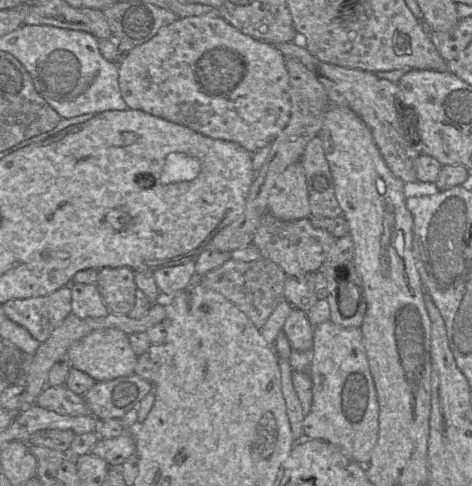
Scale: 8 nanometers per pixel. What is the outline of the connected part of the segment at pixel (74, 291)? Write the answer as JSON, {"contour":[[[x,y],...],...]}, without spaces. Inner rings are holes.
{"contour":[[[71,283],[72,314],[79,318],[106,317],[110,310],[96,284]]]}

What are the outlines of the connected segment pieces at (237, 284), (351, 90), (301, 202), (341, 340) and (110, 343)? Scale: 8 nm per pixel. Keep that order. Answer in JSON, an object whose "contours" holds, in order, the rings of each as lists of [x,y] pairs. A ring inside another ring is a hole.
{"contours":[[[[229,259],[220,267],[207,272],[203,276],[194,274],[190,285],[201,285],[220,293],[241,310],[255,327],[261,329],[276,306],[285,299],[285,279],[284,271],[271,260],[259,259],[241,262]]],[[[282,43],[276,46],[287,58],[295,58],[305,65],[323,85],[331,104],[343,106],[353,111],[370,129],[374,142],[385,163],[392,173],[405,184],[417,181],[413,167],[414,160],[420,155],[416,144],[405,135],[397,109],[398,83],[379,78],[375,74],[359,69],[349,69],[325,63],[310,54],[305,47],[295,43]]],[[[300,161],[289,165],[277,177],[268,197],[267,211],[283,221],[311,216],[306,178]]],[[[330,320],[314,327],[309,376],[312,381],[312,406],[303,420],[303,433],[308,439],[323,440],[341,449],[351,460],[367,465],[378,440],[379,404],[371,375],[360,327],[340,327]]],[[[116,328],[94,331],[74,343],[67,352],[71,367],[86,373],[96,382],[110,381],[134,374],[137,357],[131,348],[128,335]]]]}

